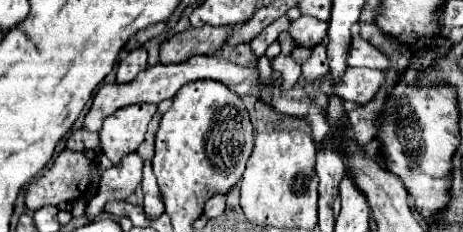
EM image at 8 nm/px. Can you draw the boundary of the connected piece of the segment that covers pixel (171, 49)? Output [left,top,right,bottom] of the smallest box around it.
[160,28,230,64]

